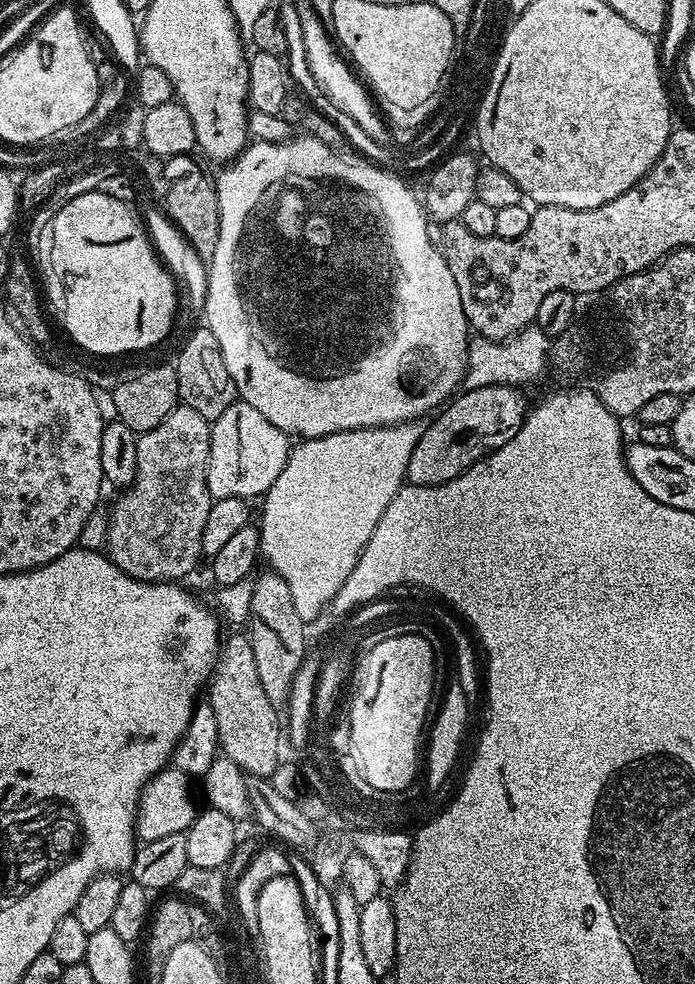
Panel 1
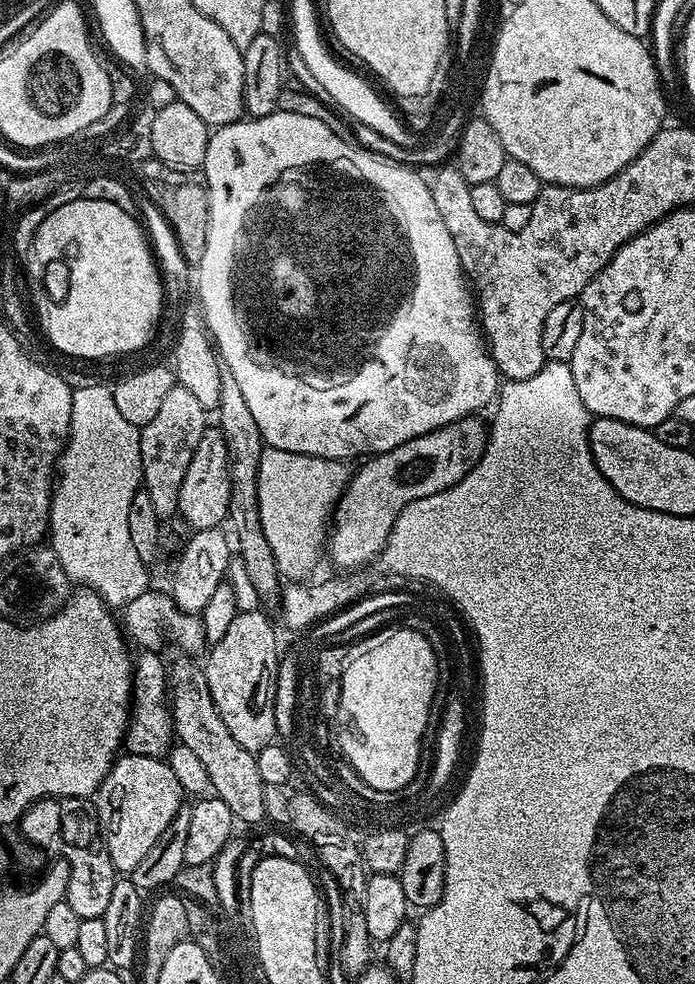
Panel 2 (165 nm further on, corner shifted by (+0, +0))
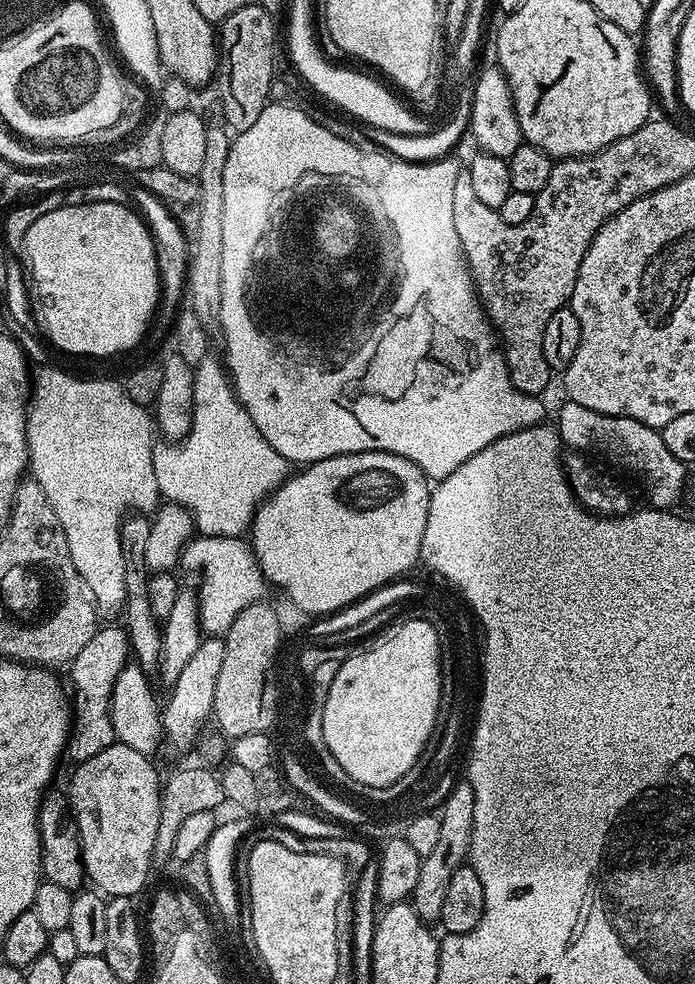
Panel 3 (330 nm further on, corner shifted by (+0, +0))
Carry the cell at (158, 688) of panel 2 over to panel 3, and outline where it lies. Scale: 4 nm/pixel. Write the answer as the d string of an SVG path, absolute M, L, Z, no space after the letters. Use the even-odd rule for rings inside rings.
M104 626L97 627L94 638L90 638L90 642L86 642L86 646L82 646L82 650L78 650L78 654L72 660L70 667L67 669L68 676L72 679L72 692L70 688L70 711L72 713L72 731L68 733L68 746L66 749L67 759L72 759L72 762L79 762L81 760L89 760L94 758L94 754L102 754L104 748L109 748L111 744L117 743L114 732L114 726L111 724L111 710L109 708L109 696L112 695L114 690L115 679L118 678L119 672L126 665L126 661L130 656L129 638L128 633L123 627L119 628L104 628Z

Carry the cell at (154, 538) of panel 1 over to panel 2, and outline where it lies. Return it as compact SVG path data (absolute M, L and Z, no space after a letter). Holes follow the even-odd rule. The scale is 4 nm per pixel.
M179 386L172 388L170 394L159 408L158 414L140 431L141 440L141 470L143 472L143 491L150 494L150 502L154 502L155 510L162 518L174 516L177 513L179 487L186 477L187 466L202 439L206 427L206 409L190 394L190 390Z

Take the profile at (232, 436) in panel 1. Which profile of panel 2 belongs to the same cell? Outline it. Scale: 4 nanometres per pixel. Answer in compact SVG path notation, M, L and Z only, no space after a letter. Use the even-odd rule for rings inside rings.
M208 426L194 450L187 466L186 477L179 487L178 516L189 524L189 529L219 528L227 521L230 506L231 482L228 472L228 454L223 434L219 427Z

